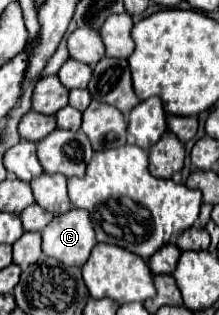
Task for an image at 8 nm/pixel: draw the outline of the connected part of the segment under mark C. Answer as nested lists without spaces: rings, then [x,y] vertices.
[[[72,207],[42,229],[42,251],[64,265],[84,265],[96,245],[90,215]]]

